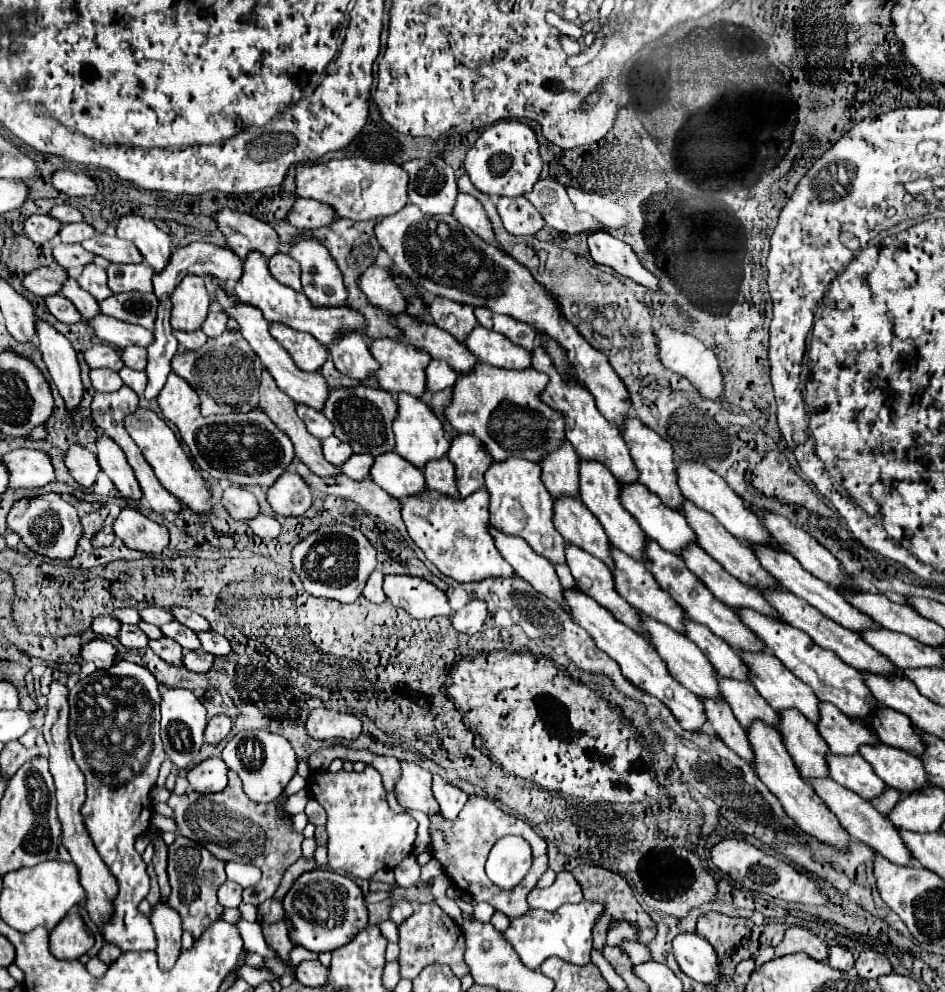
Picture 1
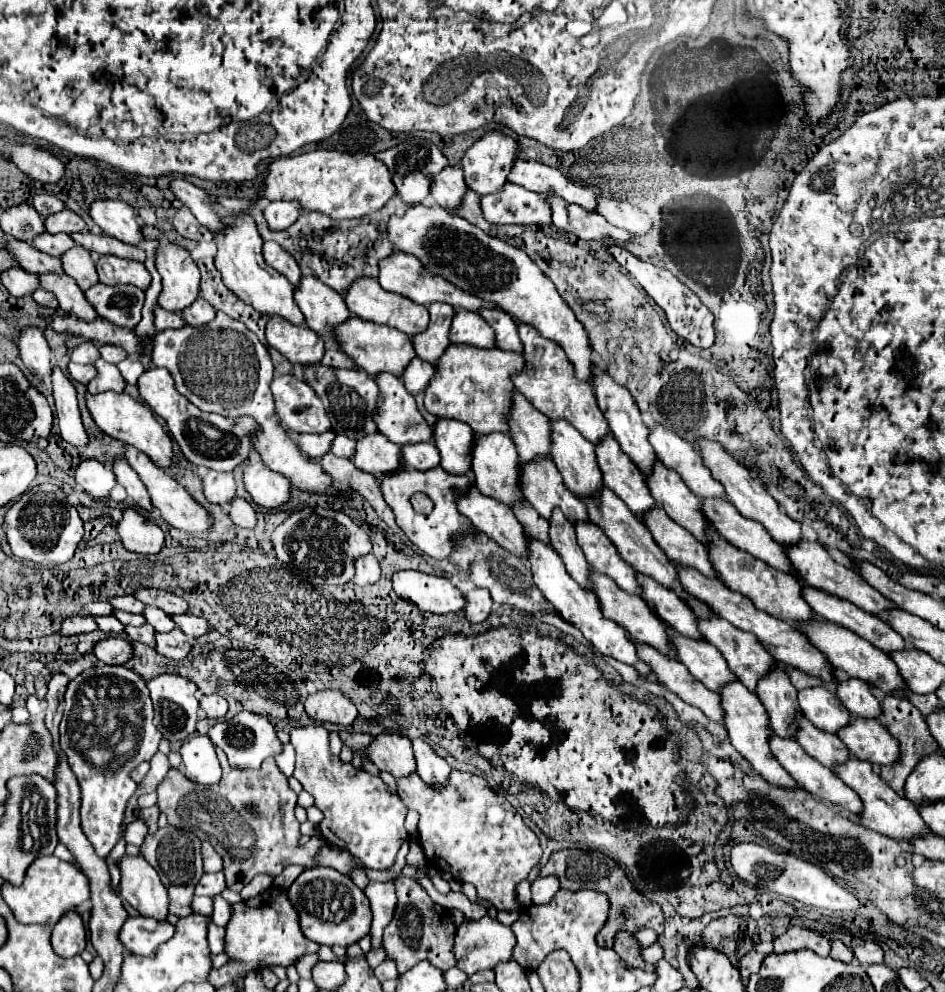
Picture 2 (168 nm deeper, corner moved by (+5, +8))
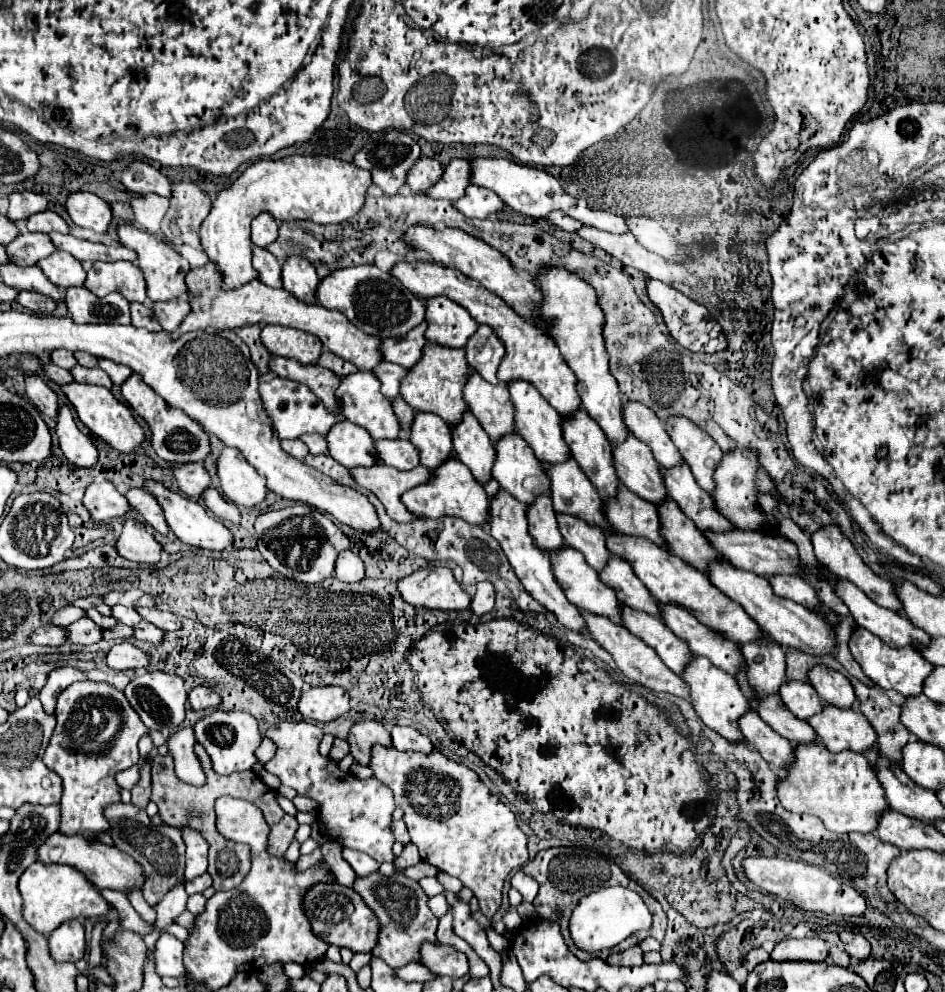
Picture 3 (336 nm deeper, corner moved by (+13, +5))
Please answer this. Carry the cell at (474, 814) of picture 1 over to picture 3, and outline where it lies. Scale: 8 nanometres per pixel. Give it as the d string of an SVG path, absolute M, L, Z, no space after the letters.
M373 746L369 768L373 770L373 776L377 780L381 780L393 790L395 806L403 810L403 820L407 824L411 842L419 848L421 860L437 866L449 876L459 878L467 888L475 892L481 912L491 918L501 906L501 888L505 878L511 870L525 866L529 860L527 836L517 826L515 814L497 796L489 792L489 788L471 768L443 756L441 750L433 750L429 754L409 754L399 752L393 746Z

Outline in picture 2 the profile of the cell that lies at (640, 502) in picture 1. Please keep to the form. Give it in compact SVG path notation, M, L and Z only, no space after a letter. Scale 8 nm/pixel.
M607 437L597 445L597 461L603 473L603 485L623 499L635 515L643 517L657 507L649 495L649 487L645 487L645 475L619 449L619 443L613 437Z

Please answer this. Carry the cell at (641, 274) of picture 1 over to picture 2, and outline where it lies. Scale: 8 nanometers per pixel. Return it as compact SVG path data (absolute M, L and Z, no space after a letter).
M609 245L607 251L615 257L615 261L625 267L637 281L639 285L655 299L655 303L665 311L667 315L667 321L671 325L671 329L687 339L689 343L693 343L695 347L711 347L713 341L715 341L715 335L713 335L713 315L711 311L697 299L697 295L687 289L675 275L671 275L667 269L661 269L661 267L655 267L653 263L647 263L647 261L641 261L639 257L635 257L631 251L619 247L619 245Z

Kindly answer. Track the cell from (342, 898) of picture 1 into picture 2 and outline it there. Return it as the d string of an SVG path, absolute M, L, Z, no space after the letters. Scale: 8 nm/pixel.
M329 867L305 869L287 889L287 899L299 913L299 925L307 939L319 945L347 947L363 939L371 929L371 909L365 893L343 873Z

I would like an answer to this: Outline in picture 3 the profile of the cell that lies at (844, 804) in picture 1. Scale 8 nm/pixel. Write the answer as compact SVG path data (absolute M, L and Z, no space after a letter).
M745 712L739 718L739 730L743 738L755 746L755 750L775 768L785 768L793 760L793 746L787 738L779 736L769 724L765 724L757 712Z

